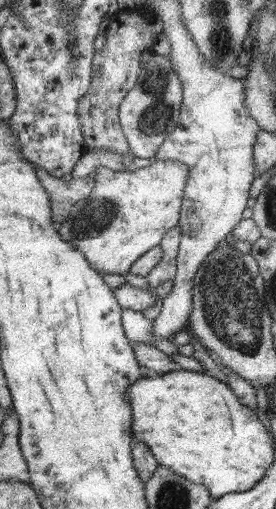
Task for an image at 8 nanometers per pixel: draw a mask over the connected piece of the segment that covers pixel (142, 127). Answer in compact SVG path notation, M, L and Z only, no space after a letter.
M153 54L139 74L137 85L123 98L122 105L118 108L122 130L134 157L150 160L156 157L170 131L178 126L182 99L182 82L174 71L172 60Z

